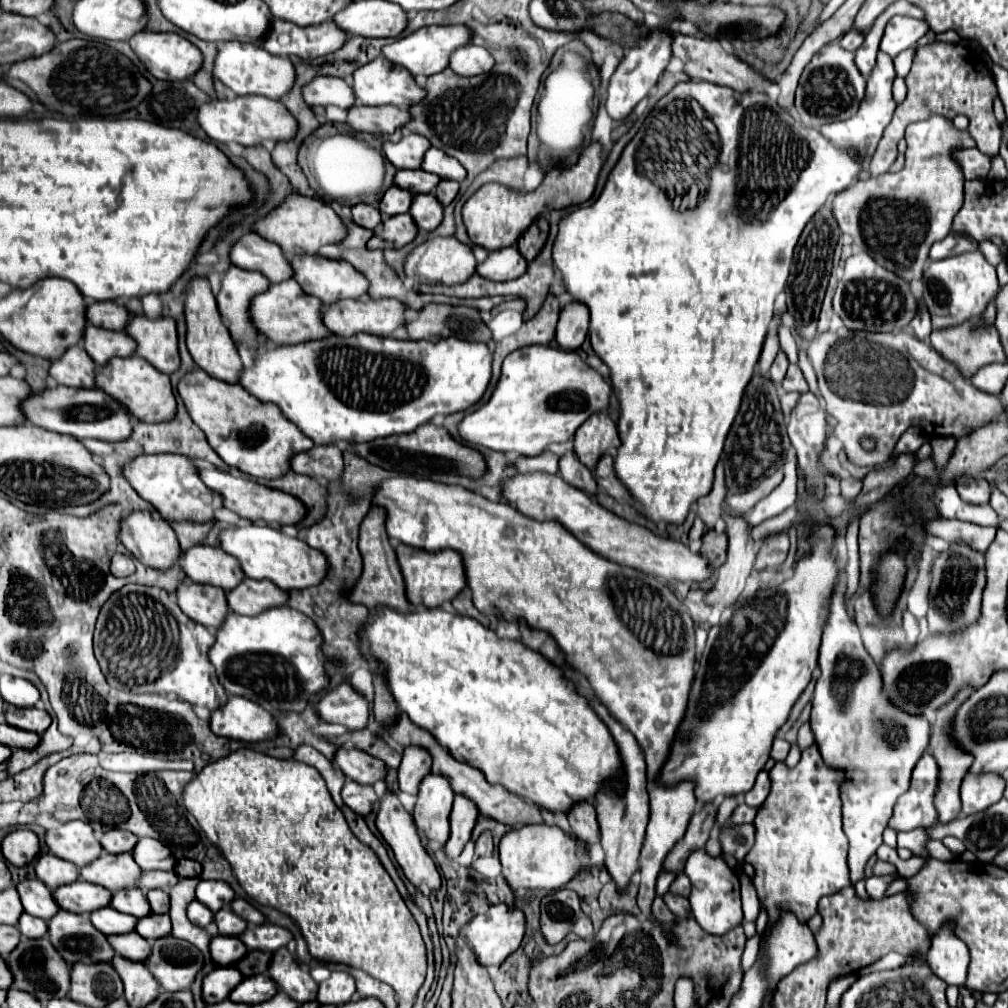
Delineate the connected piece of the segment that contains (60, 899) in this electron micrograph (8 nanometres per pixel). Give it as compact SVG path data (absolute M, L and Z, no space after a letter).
M76 881L54 891L56 903L72 913L92 913L94 909L102 909L110 905L110 897L112 893L108 889L86 881Z

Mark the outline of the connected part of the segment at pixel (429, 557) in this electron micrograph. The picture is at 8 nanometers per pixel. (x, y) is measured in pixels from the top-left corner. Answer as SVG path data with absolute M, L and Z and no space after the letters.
M398 545L396 553L406 581L406 595L414 607L426 607L426 609L440 607L444 601L452 601L466 587L462 555L456 549L442 549L438 553L430 553L426 549Z

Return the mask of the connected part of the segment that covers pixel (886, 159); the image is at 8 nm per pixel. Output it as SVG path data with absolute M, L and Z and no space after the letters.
M930 43L926 47L918 47L914 55L914 63L910 73L906 75L906 87L908 95L902 105L896 107L896 113L886 127L878 149L870 161L870 175L878 177L888 171L888 167L896 159L896 145L904 137L904 131L910 123L924 121L932 115L942 115L946 119L954 119L956 115L966 115L970 119L968 133L976 141L978 149L986 155L996 155L1000 149L1000 137L1002 129L994 119L994 99L998 97L994 77L988 69L988 65L980 59L978 53L970 51L968 47L960 43Z

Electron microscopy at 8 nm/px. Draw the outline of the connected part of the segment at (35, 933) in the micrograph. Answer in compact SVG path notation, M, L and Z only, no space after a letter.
M24 913L24 915L20 917L18 929L22 931L24 937L38 939L38 937L44 937L44 935L46 935L46 921L44 921L44 919L38 919L38 917L32 917L32 915L28 915L28 913Z

